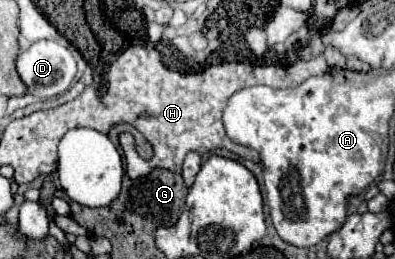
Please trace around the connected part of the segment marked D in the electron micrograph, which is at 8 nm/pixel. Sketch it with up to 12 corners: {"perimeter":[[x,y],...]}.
{"perimeter":[[39,40],[17,58],[17,72],[39,98],[63,94],[73,54]]}

